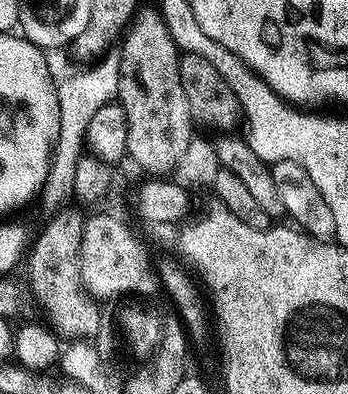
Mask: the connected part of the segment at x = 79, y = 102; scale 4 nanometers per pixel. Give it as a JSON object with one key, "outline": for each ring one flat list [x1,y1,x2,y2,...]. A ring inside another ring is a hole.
{"outline":[[106,52,93,67,69,76,57,85,57,102,59,103,59,131,53,143,50,165,47,176,41,188,43,203,50,209,60,208,73,194,75,167,83,156,85,149,84,137,92,116,107,102,116,98,119,85,119,63,121,56,118,52]]}

